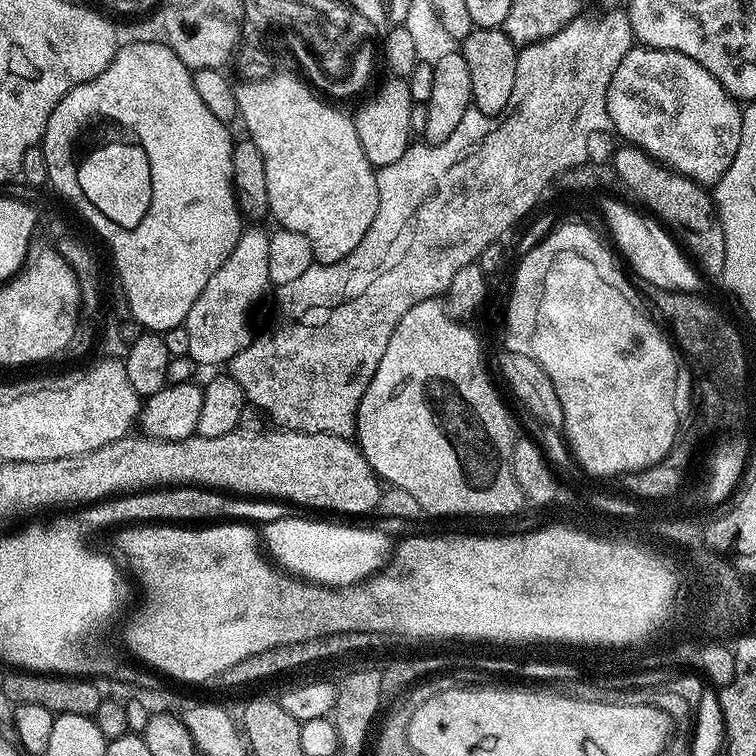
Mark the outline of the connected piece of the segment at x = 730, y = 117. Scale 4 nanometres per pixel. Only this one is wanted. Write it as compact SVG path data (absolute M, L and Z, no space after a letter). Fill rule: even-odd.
M634 46L618 62L618 70L614 70L614 78L608 87L608 113L612 119L611 127L621 136L621 141L631 147L640 148L657 163L671 169L679 176L685 176L701 186L714 186L726 174L730 162L734 162L734 154L738 154L738 142L742 138L741 105L710 74L710 70L702 70L694 58L686 58L686 54L678 54L674 50L658 50Z

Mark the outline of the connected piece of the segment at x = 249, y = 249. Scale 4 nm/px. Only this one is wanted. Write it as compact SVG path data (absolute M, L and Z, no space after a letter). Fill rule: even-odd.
M260 226L248 227L241 231L234 250L230 250L226 262L214 270L210 282L206 282L206 290L198 294L194 306L190 306L190 314L186 314L184 319L182 327L186 334L190 334L187 355L198 366L227 365L253 342L254 331L248 319L256 303L270 291L270 235L267 231L263 232Z

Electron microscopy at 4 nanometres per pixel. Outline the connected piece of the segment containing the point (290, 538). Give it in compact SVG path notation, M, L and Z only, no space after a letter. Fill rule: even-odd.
M294 516L265 525L264 544L287 573L325 586L347 586L367 579L383 567L392 549L391 537L379 527L360 528Z

